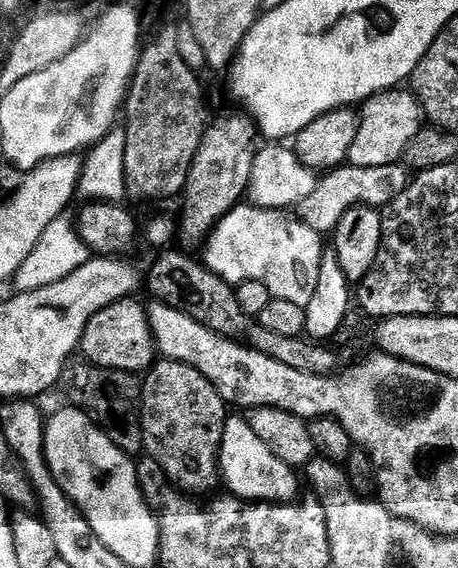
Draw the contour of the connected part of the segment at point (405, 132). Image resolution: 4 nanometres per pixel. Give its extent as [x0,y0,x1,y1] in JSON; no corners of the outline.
[348,89,423,167]

